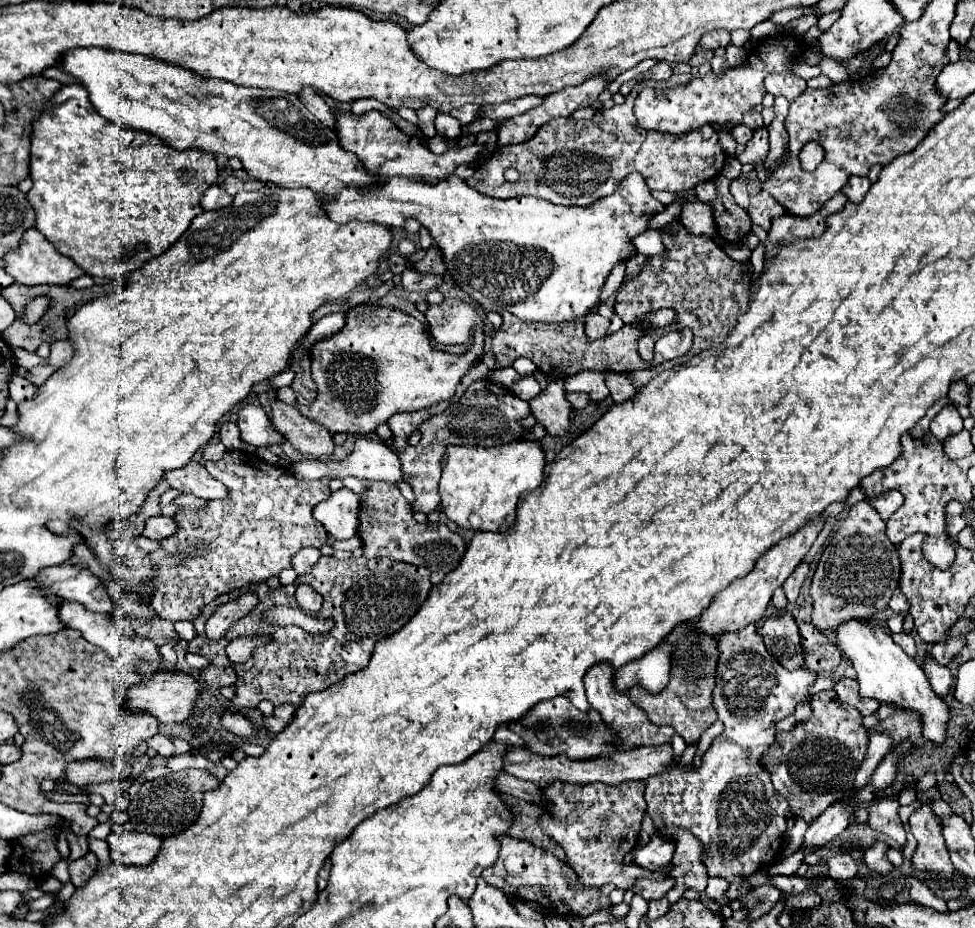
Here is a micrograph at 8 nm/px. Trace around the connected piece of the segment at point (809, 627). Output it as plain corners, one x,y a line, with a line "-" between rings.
800,623
800,635
804,649
804,669
822,673
832,671
840,663
840,651
812,623

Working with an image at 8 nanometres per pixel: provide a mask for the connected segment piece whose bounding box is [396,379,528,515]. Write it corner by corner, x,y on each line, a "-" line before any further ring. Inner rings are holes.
480,379
474,381
464,395
458,401
452,401
446,411
440,415
426,419
420,425
422,439
418,445
406,445
404,451
396,451
402,471
404,471
404,481
412,487
414,491
414,501
410,503
412,511
420,511
424,515
436,511
440,507
440,497
438,497
438,484
442,473
440,463
444,455
444,449
448,445
470,445
470,447
496,447
504,445
510,441
518,441
524,435
522,419
528,416
528,402
516,397
512,391
506,387
500,387
492,383
490,379

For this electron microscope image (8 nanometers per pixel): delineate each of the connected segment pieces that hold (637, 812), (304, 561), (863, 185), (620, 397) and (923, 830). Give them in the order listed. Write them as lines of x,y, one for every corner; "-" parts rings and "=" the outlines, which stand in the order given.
628,781
620,785
604,785
604,783
592,783
592,785
568,785
568,783
554,783
546,789
542,789
542,795
546,799
544,815
540,817
540,827
546,835
550,835
564,851
566,861
564,865
572,871
572,883
574,891
584,891
588,887
602,887
604,883
614,883
620,889
628,889
636,877
650,877
650,879
664,879
670,866
662,870
662,873
650,873
640,867
624,867
622,859
628,851
634,849
640,835
640,823
646,815
646,801
644,801
644,783
642,781
=
306,547
304,551
298,551
292,559
292,565
294,565
294,571
298,575
306,575
308,571
312,571
312,567
318,563
318,549
314,547
=
852,177
852,179
848,179
848,183
842,187
842,193
844,193
852,203
860,203
860,201
864,199
868,187
870,187
868,177
=
608,371
606,375
606,387
610,389
610,397
614,399
614,403
622,403
626,399
630,399
638,389
632,383
632,379
626,373
614,373
=
922,805
910,815
910,829
918,841
918,849
914,851
912,865
916,871
928,871
930,877
942,879
942,887
948,887
948,879
952,877
952,861
940,831
940,819
932,811
932,805

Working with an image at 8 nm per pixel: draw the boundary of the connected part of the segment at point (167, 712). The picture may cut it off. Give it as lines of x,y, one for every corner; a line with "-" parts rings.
162,673
156,677
150,677
146,681
140,681
136,685
130,685
126,695
126,707
132,711
142,711
148,715
154,715
158,723
182,723
192,715
194,699
198,697
200,685
194,681
194,677
186,673

